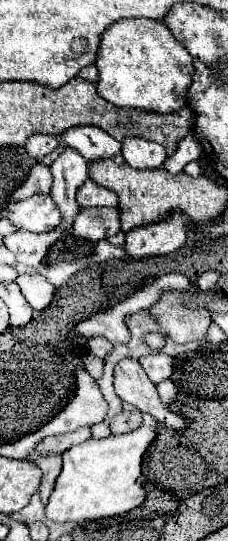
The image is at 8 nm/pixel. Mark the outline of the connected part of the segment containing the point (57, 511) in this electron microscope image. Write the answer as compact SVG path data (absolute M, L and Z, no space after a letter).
M143 415L143 423L135 431L129 431L123 435L109 435L105 439L87 439L79 445L73 445L71 449L67 449L63 453L63 469L57 477L55 489L53 489L49 503L45 507L47 519L57 521L57 523L63 523L63 521L83 523L83 521L95 521L95 519L103 519L103 517L123 515L123 513L139 507L147 497L147 491L139 483L141 461L143 461L143 453L147 451L147 447L155 439L157 429L159 429L159 423L151 415Z

